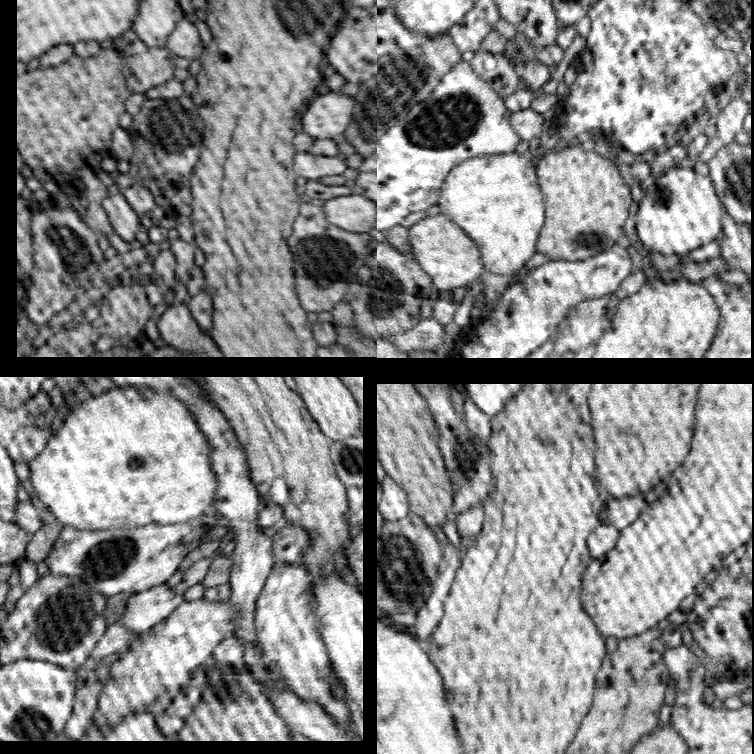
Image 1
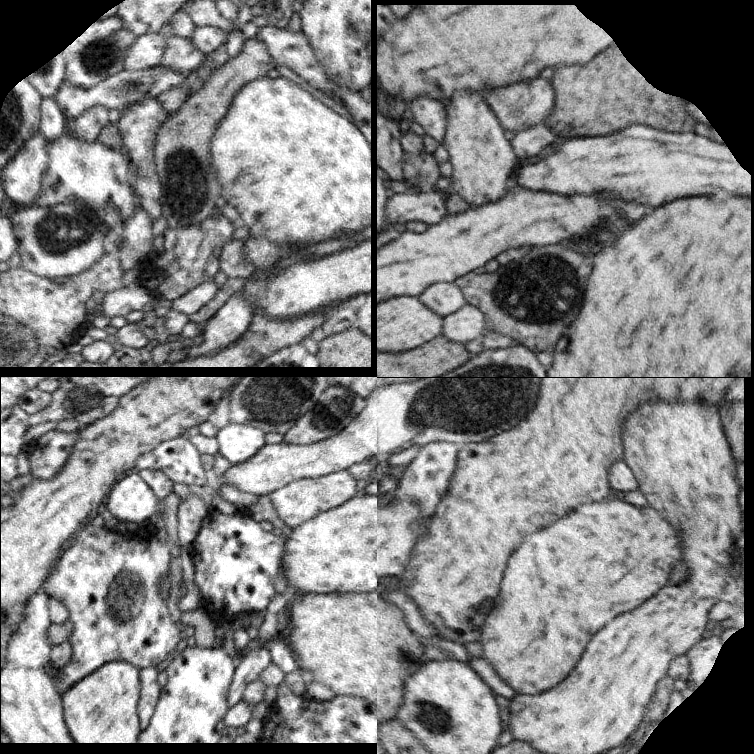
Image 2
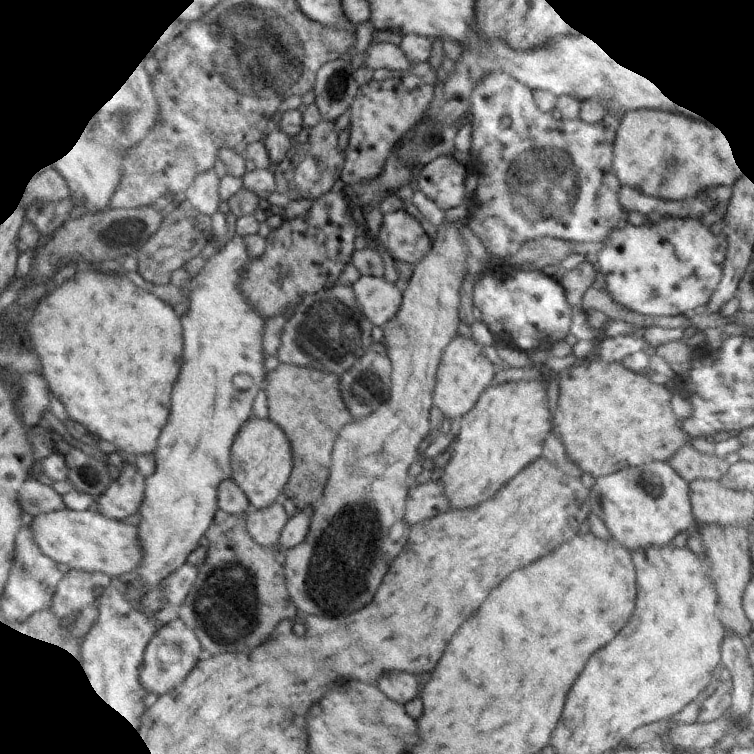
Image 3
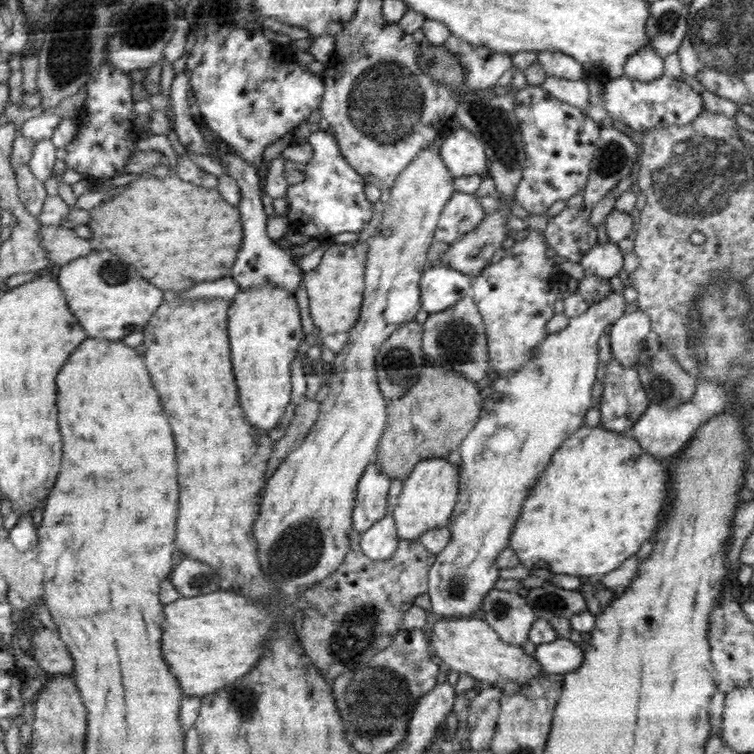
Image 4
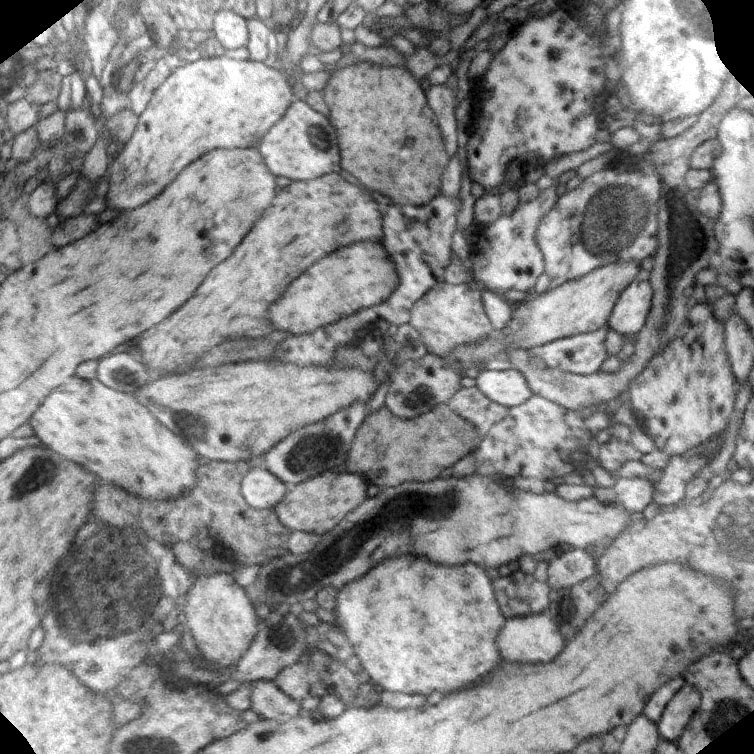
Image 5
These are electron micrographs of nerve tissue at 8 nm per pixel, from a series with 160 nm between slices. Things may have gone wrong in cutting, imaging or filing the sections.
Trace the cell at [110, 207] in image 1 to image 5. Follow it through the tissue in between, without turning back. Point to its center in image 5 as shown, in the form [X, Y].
[578, 565]

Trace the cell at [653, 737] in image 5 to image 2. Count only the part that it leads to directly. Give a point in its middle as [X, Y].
[93, 50]

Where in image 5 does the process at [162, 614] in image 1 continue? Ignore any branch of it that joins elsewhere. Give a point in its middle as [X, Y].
[268, 702]

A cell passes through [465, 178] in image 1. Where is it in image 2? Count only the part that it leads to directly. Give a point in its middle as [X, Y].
[364, 540]

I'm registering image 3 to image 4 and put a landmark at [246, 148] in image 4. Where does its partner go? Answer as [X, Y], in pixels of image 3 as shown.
[627, 314]

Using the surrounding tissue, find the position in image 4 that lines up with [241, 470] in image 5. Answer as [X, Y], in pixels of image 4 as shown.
[350, 548]

